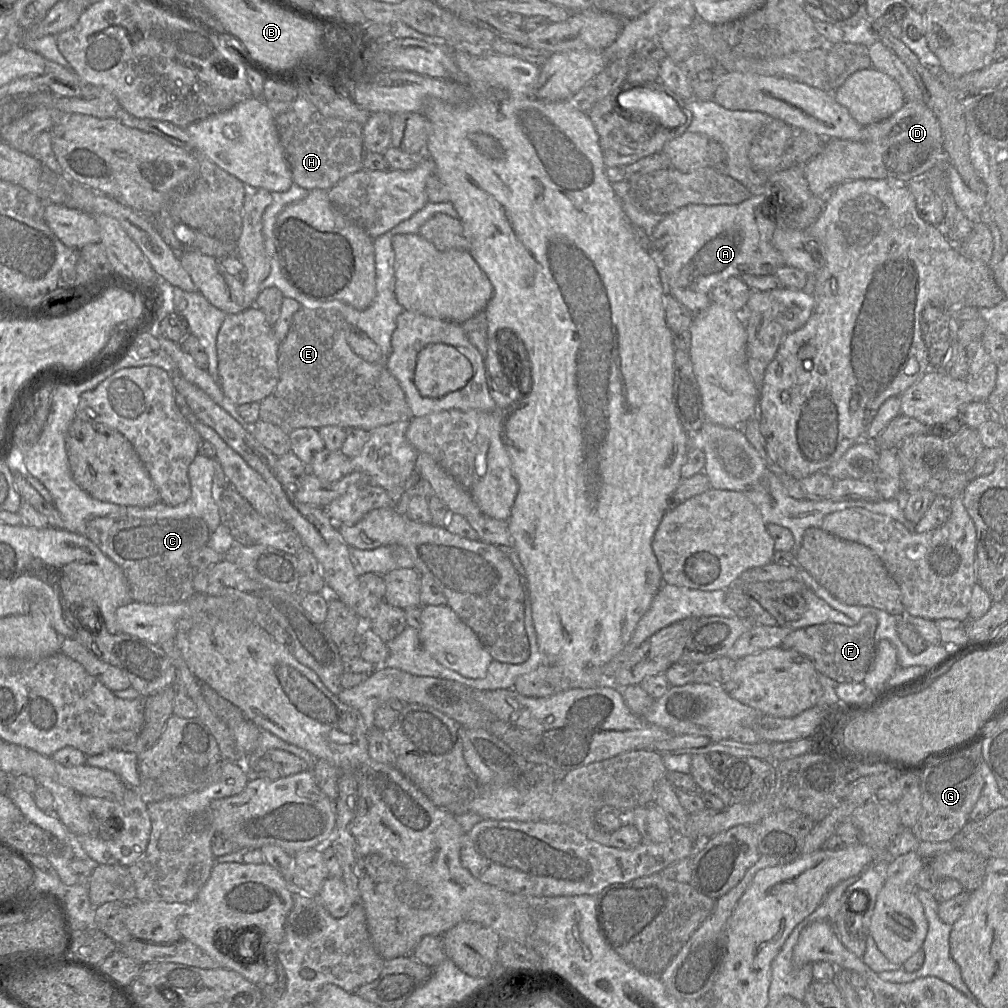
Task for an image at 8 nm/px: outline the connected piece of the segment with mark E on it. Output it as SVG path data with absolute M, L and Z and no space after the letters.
M301 306L295 312L289 331L278 348L279 380L272 393L260 402L260 420L277 425L289 434L297 428L319 429L330 425L371 431L413 418L402 388L386 366L368 362L351 349L345 336L346 325L349 324L336 310Z

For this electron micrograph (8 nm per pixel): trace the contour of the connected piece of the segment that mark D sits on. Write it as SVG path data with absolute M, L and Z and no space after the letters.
M905 101L904 105L890 117L864 126L861 140L827 138L823 151L804 165L804 176L809 190L816 197L826 198L840 184L858 179L897 179L909 182L917 179L944 156L943 135L932 110L921 101Z

